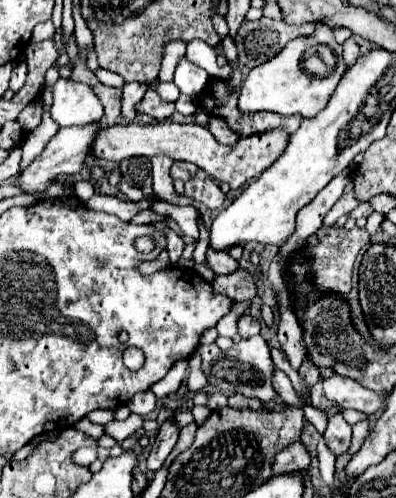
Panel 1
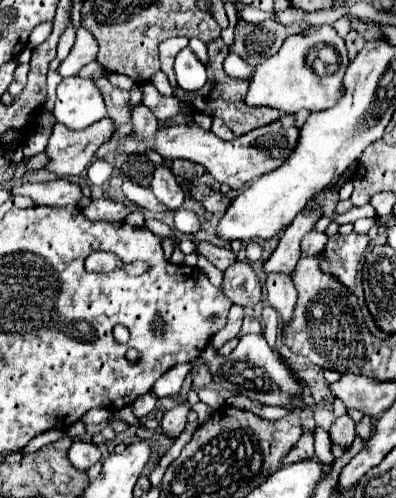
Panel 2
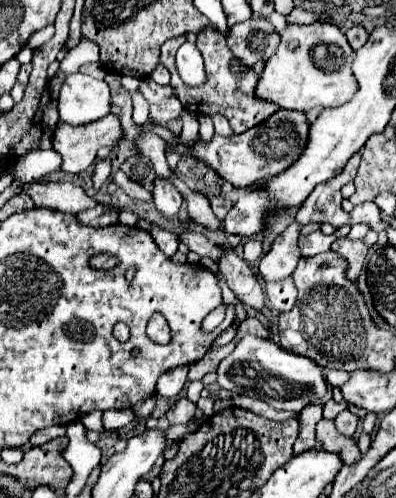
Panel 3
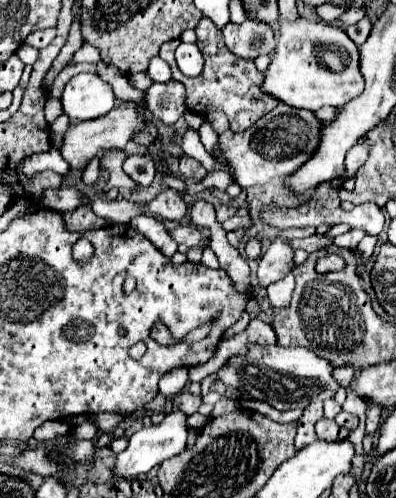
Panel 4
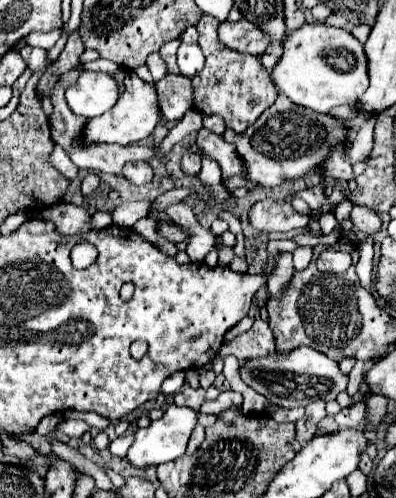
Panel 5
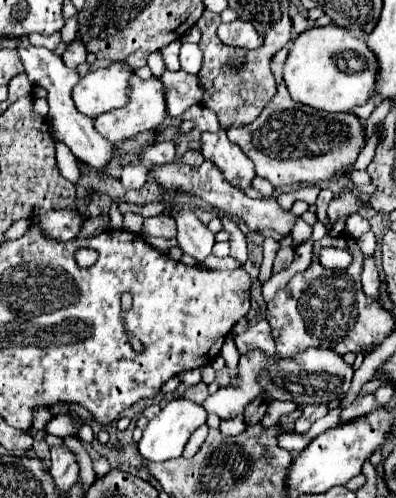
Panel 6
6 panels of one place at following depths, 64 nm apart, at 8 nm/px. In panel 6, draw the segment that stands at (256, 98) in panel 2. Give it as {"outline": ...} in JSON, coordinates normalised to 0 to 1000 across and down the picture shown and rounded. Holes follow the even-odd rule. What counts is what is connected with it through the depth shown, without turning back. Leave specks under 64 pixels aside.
{"outline":[[[788,52],[753,68],[732,88],[712,141],[737,201],[823,225],[874,225],[894,213],[914,213],[944,181],[949,149],[949,116],[924,84],[894,76],[859,52]]]}

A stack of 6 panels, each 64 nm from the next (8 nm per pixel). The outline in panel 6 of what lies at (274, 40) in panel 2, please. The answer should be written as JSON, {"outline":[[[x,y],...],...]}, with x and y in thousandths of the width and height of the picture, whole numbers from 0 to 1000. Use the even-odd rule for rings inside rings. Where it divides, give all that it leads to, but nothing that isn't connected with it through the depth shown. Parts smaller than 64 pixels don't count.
{"outline":[[[591,40],[581,48],[556,48],[551,52],[551,76],[576,92],[621,96],[621,100],[657,96],[657,88],[662,88],[657,68],[646,64],[646,56],[631,44],[616,44],[616,40]]]}

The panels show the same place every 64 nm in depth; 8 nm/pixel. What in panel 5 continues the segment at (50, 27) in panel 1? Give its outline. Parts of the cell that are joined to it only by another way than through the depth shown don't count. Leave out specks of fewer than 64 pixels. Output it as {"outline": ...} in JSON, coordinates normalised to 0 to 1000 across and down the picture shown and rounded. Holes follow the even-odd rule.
{"outline":[[[141,60],[141,64],[81,64],[81,68],[66,72],[66,88],[101,92],[101,96],[121,100],[141,88],[146,76],[152,76],[152,60]]]}

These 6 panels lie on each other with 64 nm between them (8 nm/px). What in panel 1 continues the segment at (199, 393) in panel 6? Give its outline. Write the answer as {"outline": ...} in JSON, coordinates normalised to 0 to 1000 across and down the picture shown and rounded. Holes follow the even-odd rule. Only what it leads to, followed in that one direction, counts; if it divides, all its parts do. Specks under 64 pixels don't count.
{"outline":[[[419,843],[409,855],[404,855],[404,867],[394,876],[394,888],[384,896],[384,908],[379,916],[369,920],[369,936],[379,948],[394,948],[409,940],[414,924],[424,920],[424,912],[434,908],[439,892],[449,884],[449,859],[434,851],[434,843]]]}

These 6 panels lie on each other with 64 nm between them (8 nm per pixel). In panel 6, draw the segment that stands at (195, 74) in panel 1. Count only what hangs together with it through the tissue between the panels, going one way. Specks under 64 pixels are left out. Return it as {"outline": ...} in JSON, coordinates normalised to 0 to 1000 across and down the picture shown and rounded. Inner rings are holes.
{"outline":[[[465,84],[455,96],[455,133],[465,145],[480,149],[500,149],[510,137],[510,104],[500,96],[500,88],[475,88]]]}

